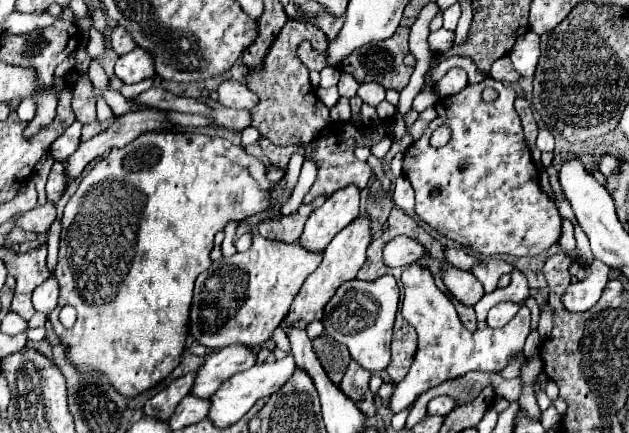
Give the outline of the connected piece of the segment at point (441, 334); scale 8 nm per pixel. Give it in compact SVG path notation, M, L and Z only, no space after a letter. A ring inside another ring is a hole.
M412 263L402 273L402 285L404 285L404 299L402 299L402 315L404 319L414 325L418 333L418 351L414 357L414 363L404 377L396 385L394 395L390 397L390 411L400 413L408 409L420 393L426 389L440 385L446 379L464 375L468 371L502 371L506 367L508 359L522 351L524 339L530 331L530 311L522 305L516 317L498 329L484 329L484 331L468 331L464 323L460 321L454 303L446 293L442 293L434 281L434 275L428 267L422 267L418 263Z

